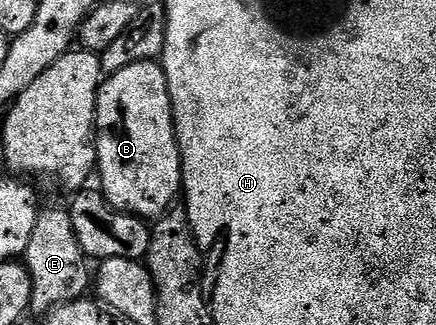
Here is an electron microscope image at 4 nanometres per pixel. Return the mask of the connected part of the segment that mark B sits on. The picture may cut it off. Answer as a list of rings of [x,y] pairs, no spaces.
[[[157,62],[137,63],[136,65],[128,65],[128,69],[120,69],[120,73],[115,75],[107,75],[102,80],[102,86],[98,88],[98,108],[96,109],[96,117],[94,122],[97,127],[96,142],[98,145],[98,165],[96,168],[97,178],[102,178],[100,190],[106,199],[111,203],[117,211],[126,211],[129,215],[138,215],[144,220],[154,221],[158,216],[165,215],[167,211],[175,206],[174,198],[179,198],[182,191],[182,154],[178,148],[176,141],[176,129],[174,128],[174,110],[172,109],[172,101],[168,93],[168,81],[166,80],[166,72],[162,70]]]

